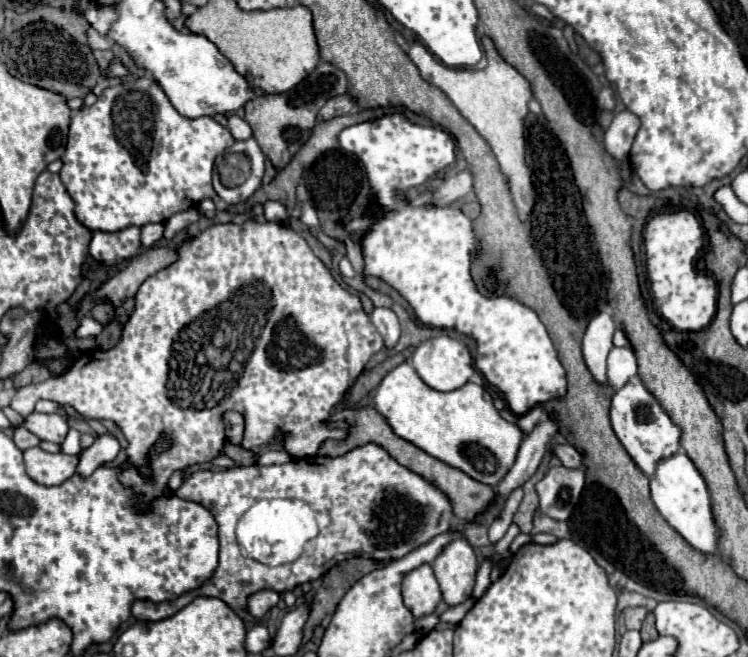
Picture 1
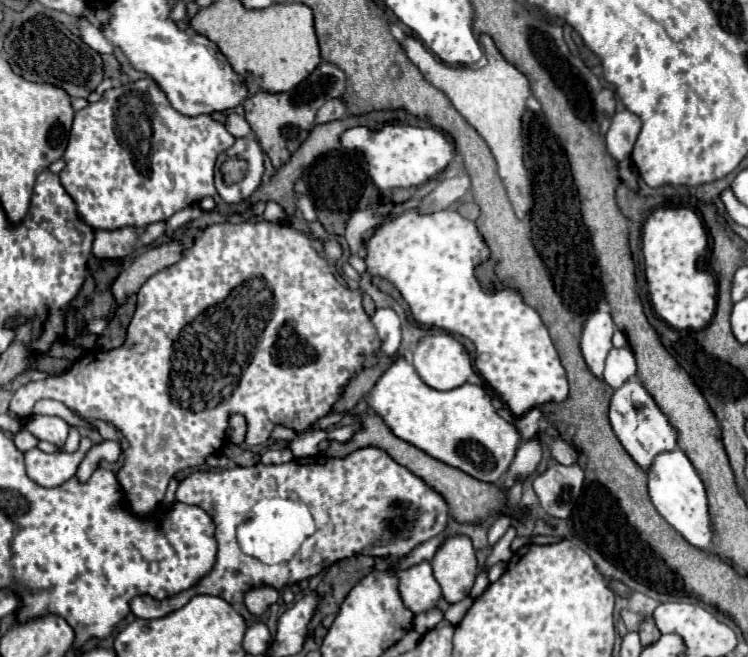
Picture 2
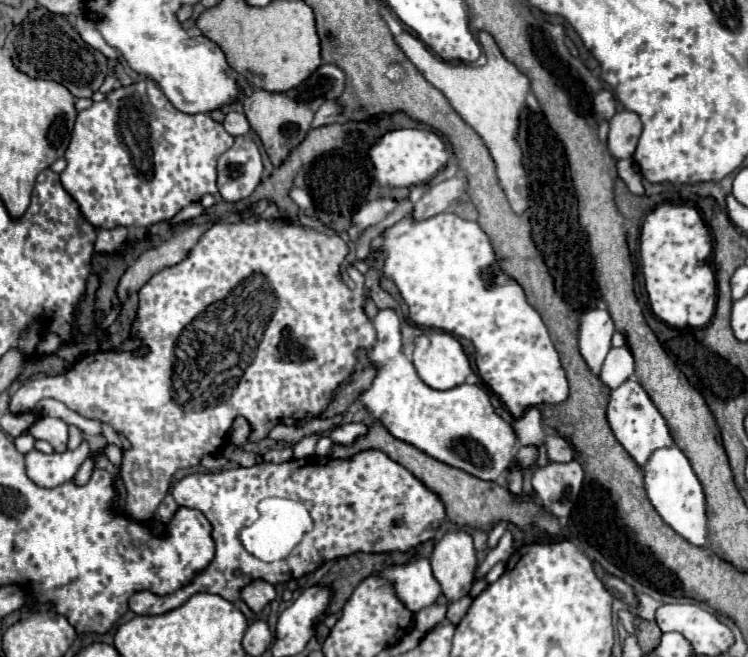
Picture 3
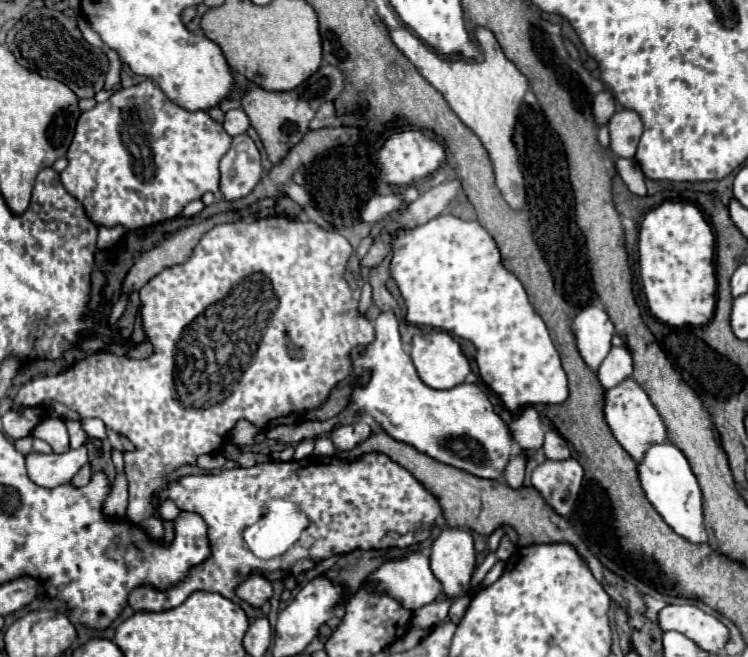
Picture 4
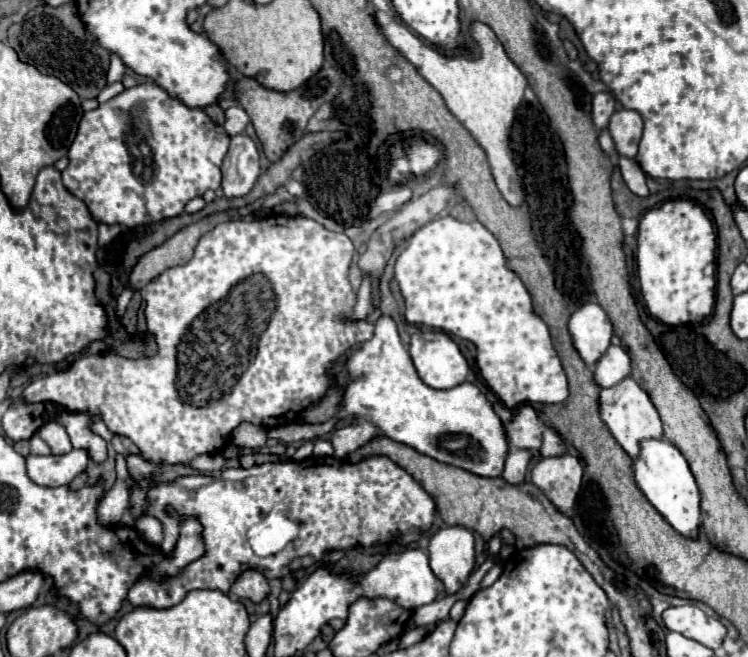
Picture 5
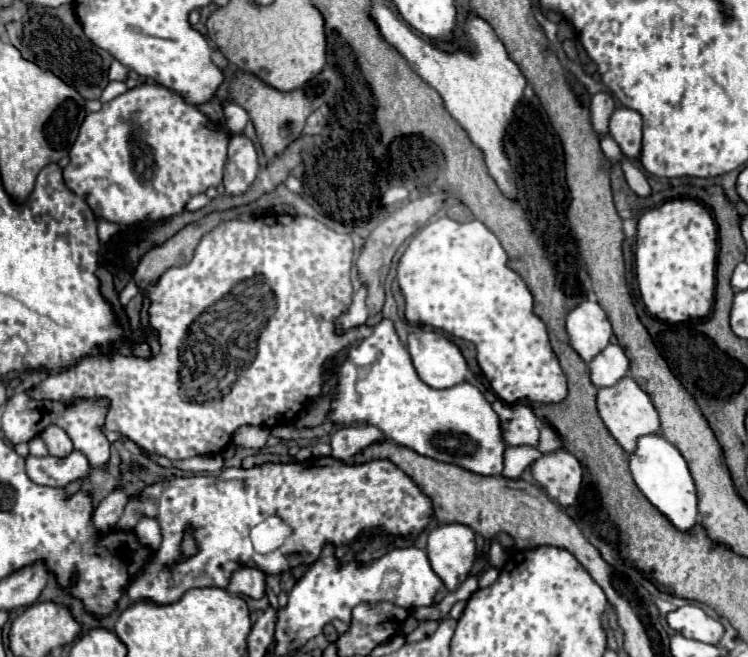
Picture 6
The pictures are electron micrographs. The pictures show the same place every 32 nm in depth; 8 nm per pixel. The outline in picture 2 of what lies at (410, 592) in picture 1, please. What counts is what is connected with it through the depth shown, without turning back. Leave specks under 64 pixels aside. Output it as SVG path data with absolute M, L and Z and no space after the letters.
M422 562L404 572L398 572L398 576L400 576L402 602L414 616L432 610L442 598L442 592L432 574L430 562Z

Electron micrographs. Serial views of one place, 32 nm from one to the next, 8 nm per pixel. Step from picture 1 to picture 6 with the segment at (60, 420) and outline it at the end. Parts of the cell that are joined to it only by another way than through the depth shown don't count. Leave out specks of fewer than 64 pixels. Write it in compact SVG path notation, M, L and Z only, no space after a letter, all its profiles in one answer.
M50 424L48 428L44 428L40 432L40 438L46 442L46 446L48 446L52 456L62 458L62 456L68 456L74 450L68 434L60 426L56 426L56 424Z

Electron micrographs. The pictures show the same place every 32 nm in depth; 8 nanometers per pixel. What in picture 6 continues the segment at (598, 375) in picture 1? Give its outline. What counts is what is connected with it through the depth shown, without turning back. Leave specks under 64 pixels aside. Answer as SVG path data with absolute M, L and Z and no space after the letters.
M582 302L576 306L566 318L566 328L572 348L586 364L610 344L610 320L596 302Z

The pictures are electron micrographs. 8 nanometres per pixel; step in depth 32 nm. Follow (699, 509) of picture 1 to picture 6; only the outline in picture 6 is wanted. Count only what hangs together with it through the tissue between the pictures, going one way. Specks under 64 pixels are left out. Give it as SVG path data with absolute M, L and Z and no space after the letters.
M644 436L638 440L638 450L630 456L630 470L642 494L674 524L680 532L690 532L698 524L696 484L680 450L662 436Z

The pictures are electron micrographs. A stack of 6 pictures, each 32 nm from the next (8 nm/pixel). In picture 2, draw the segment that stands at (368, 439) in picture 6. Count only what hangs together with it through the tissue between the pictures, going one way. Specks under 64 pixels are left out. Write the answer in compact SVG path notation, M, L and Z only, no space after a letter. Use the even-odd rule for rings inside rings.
M226 222L226 224L208 226L196 238L196 242L190 248L184 248L182 258L178 260L178 264L172 264L170 268L160 270L158 274L148 278L144 282L144 286L138 290L136 312L134 312L134 316L132 316L132 320L128 324L124 344L120 344L116 350L110 350L110 352L88 352L78 362L74 362L72 368L66 370L64 374L48 376L46 380L30 382L30 384L18 388L16 394L12 396L10 410L20 414L20 416L30 416L32 408L34 408L34 404L38 400L50 398L50 400L58 400L58 402L66 404L70 410L78 412L86 420L96 418L96 420L104 420L104 422L114 424L126 436L126 440L130 442L130 448L124 452L126 460L124 460L124 466L118 472L118 480L120 480L122 488L126 490L126 496L128 496L132 512L138 514L138 516L148 516L148 514L152 514L156 510L160 500L164 500L164 492L168 488L170 478L178 470L184 470L184 468L190 468L190 466L202 466L208 456L216 454L222 448L222 444L224 444L224 422L226 422L228 414L238 412L238 414L246 416L248 432L246 432L244 446L264 444L270 438L270 434L272 434L272 430L276 426L292 428L298 434L298 438L294 438L288 444L288 448L292 450L294 458L316 456L318 454L318 444L322 440L332 440L332 432L334 432L334 440L340 440L340 442L348 440L358 430L358 423L335 428L335 430L316 430L314 424L320 418L324 418L324 416L328 416L332 412L332 406L340 400L348 380L362 370L364 360L370 354L376 354L380 350L380 336L378 336L376 328L372 326L368 314L362 308L362 294L344 288L334 278L334 264L342 256L340 246L336 242L326 242L324 248L326 248L326 258L320 258L316 254L316 250L310 246L308 236L304 236L302 232L294 230L292 226L280 224L280 222L242 222L242 224ZM288 328L292 328L292 356L288 356Z

